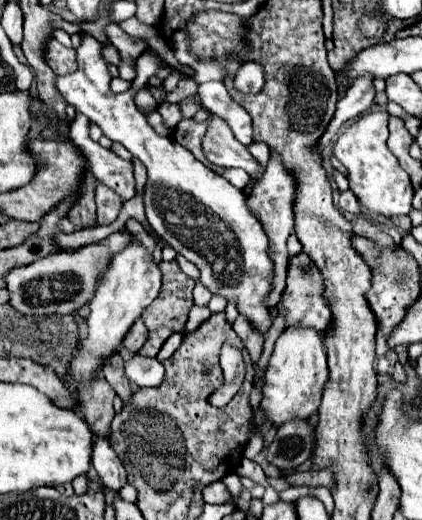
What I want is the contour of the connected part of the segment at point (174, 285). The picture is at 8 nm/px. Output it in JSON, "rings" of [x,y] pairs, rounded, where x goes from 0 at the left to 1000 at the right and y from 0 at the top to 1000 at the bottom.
{"rings":[[[403,502],[403,506],[379,506],[374,510],[379,521],[384,521],[384,556],[379,556],[379,567],[374,575],[365,575],[365,583],[355,590],[346,590],[346,598],[336,602],[336,617],[341,625],[351,629],[355,637],[355,648],[351,656],[341,660],[341,667],[327,675],[336,687],[370,687],[384,660],[412,640],[412,637],[431,637],[436,633],[436,621],[445,613],[445,598],[450,590],[460,587],[455,579],[455,556],[460,556],[460,537],[450,537],[445,529],[436,529],[422,513],[417,502]]]}

